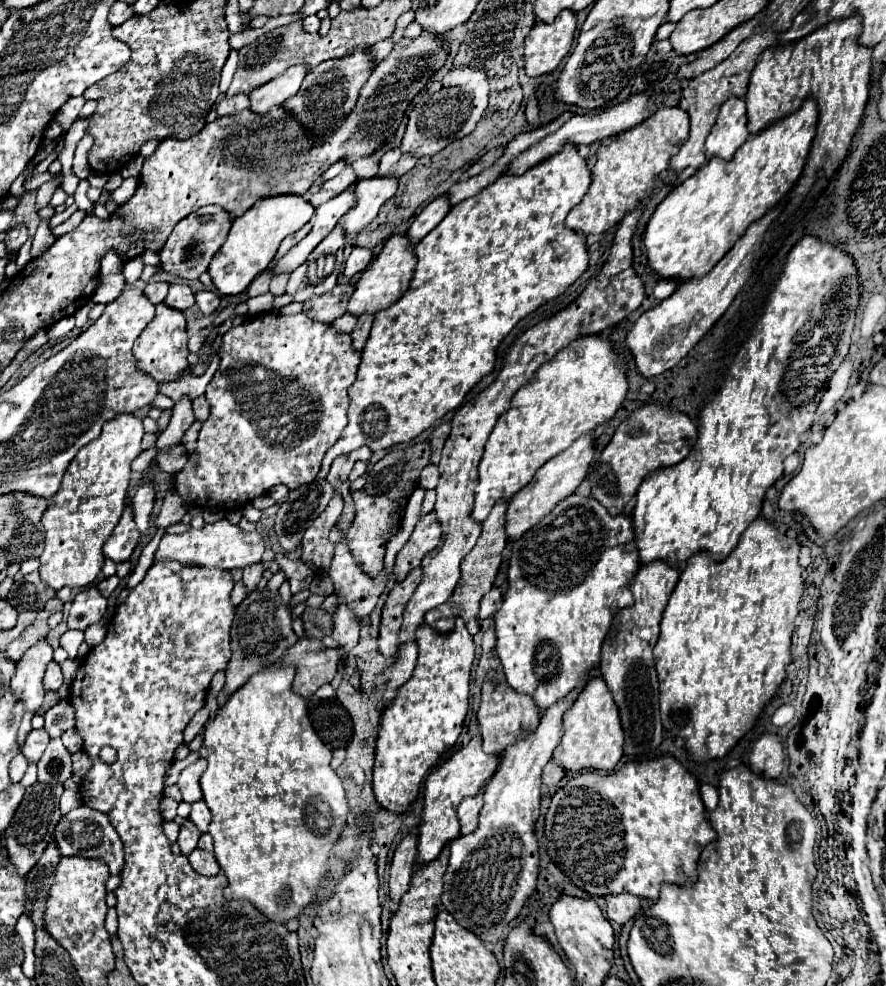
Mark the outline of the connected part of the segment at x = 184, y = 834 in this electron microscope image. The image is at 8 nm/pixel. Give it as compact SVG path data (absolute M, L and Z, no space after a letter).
M186 821L180 829L180 835L178 835L178 845L182 849L182 855L190 855L196 849L198 839L200 839L200 831L190 821Z

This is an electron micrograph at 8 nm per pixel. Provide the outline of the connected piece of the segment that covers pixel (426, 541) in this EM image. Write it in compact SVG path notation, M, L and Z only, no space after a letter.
M434 511L420 517L410 539L406 541L402 551L396 555L396 565L394 565L394 579L396 581L404 581L408 571L414 567L420 567L424 555L430 549L434 549L434 545L438 545L440 533L442 533L442 527L438 527L438 525L440 523L438 523Z

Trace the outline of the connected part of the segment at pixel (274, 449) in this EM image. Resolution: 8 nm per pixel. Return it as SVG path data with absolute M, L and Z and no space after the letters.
M264 313L254 317L252 321L244 321L240 327L232 327L224 337L220 345L220 367L210 381L206 389L206 399L210 403L210 419L202 425L200 437L198 437L198 465L192 465L192 459L188 465L176 473L176 493L190 505L210 509L210 507L220 507L220 509L240 509L248 505L252 499L268 493L274 485L286 485L288 489L296 489L298 485L308 485L310 481L316 479L320 471L320 461L324 453L338 441L342 429L346 427L346 409L348 409L348 387L356 381L356 371L360 365L360 353L352 347L350 335L346 333L336 333L332 325L328 323L318 323L306 317L304 313L296 315L278 315L278 313Z

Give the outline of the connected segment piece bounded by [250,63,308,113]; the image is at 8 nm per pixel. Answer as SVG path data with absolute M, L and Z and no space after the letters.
M296 63L296 65L288 67L288 71L284 75L268 81L266 85L262 85L250 93L250 109L258 111L258 113L266 113L270 107L282 105L286 99L290 99L292 95L298 93L306 73L308 73L306 63Z

